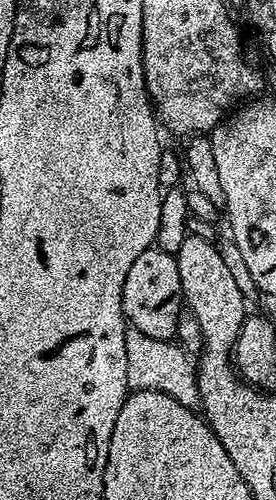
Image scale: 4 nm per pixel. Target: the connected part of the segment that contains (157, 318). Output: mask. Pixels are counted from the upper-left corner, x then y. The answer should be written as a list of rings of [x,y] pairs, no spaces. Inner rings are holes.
[[[154,246],[135,258],[127,272],[121,308],[128,325],[149,338],[170,341],[177,333],[178,312],[183,307],[178,262],[174,255]]]

